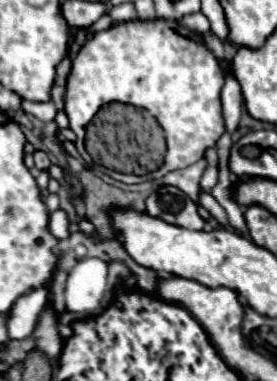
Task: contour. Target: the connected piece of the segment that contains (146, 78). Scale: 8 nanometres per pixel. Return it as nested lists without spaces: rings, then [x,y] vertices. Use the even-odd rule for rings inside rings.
[[[155,18],[113,24],[109,30],[97,32],[81,46],[67,76],[65,114],[69,116],[69,128],[77,134],[75,146],[85,162],[93,164],[83,144],[85,126],[103,106],[111,102],[133,104],[137,108],[145,108],[157,118],[165,130],[167,154],[159,170],[147,176],[121,174],[121,182],[137,184],[161,178],[177,168],[187,168],[201,160],[205,150],[215,146],[219,136],[225,132],[221,116],[223,82],[225,72],[221,62],[205,46],[203,36],[183,28],[179,22]]]

